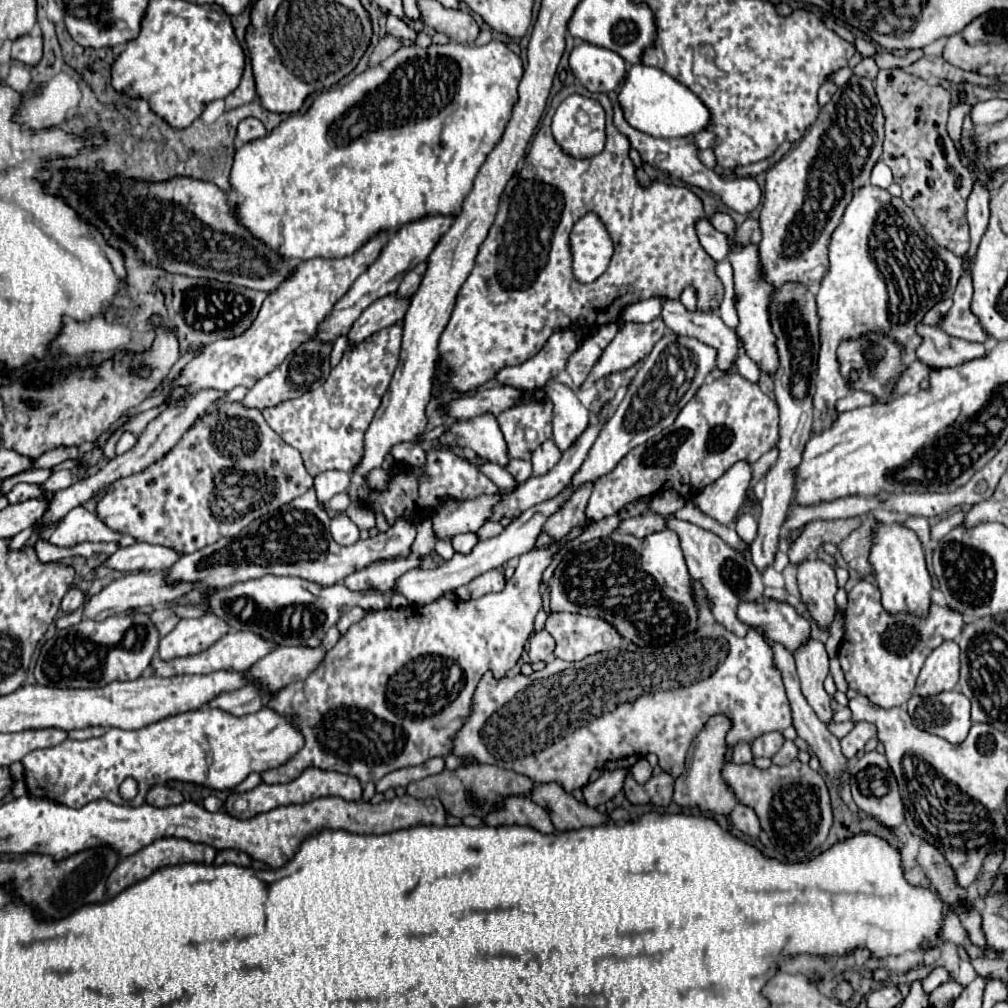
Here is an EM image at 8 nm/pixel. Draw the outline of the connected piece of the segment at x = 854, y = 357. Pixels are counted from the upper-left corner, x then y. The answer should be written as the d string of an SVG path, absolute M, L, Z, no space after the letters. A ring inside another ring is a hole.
M869 331L857 337L843 339L837 349L837 359L847 387L853 391L871 393L879 403L889 403L891 399L895 399L895 385L907 369L907 363L903 361L903 351L905 349L901 343L897 343L889 335L883 335L881 331ZM851 373L857 373L855 381L851 381Z

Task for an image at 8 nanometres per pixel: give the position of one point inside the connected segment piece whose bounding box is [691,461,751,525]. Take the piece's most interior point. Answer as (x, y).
(721, 500)

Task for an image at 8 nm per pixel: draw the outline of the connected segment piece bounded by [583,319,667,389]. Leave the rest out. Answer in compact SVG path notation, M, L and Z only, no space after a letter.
M661 319L651 321L647 325L625 323L625 327L615 335L611 345L605 349L603 357L599 359L599 365L595 365L595 369L591 371L591 377L585 381L583 389L591 387L597 379L609 373L625 371L639 363L641 359L645 359L663 335L667 335L667 325Z

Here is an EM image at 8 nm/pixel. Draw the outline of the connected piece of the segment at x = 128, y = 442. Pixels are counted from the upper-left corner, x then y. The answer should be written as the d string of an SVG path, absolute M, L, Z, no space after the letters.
M125 431L125 433L121 435L119 443L117 443L117 455L123 455L123 453L131 451L131 449L135 447L135 443L137 443L137 435L133 435L133 433Z

